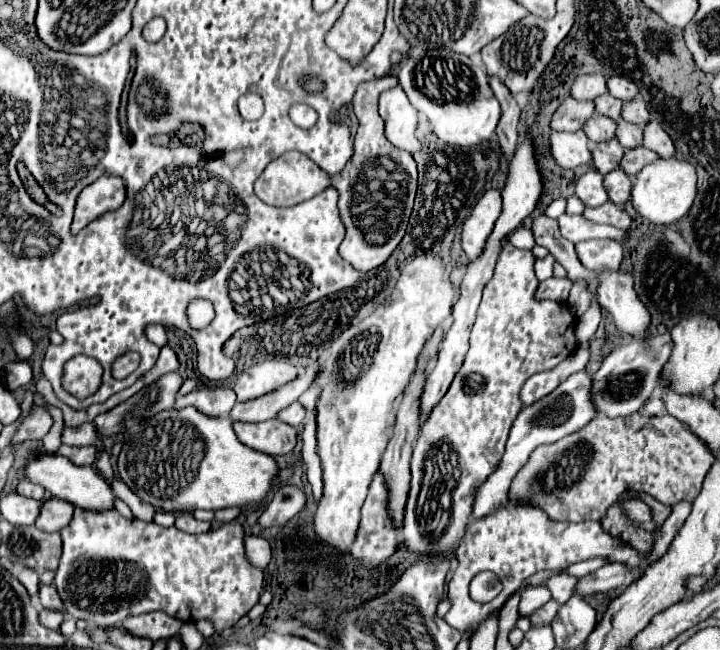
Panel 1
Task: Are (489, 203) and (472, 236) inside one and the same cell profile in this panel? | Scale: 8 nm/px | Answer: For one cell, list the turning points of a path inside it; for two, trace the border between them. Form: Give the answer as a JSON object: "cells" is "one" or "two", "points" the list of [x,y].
{"cells":"one","points":[[487,220]]}

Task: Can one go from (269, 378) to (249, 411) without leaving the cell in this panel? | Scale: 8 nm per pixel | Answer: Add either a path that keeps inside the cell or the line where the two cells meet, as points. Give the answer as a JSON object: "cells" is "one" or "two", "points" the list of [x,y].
{"cells":"two","points":[[238,402],[252,401],[257,399],[257,397],[269,394],[271,391],[276,391],[287,383],[293,382],[293,379],[297,378],[299,369]]}

